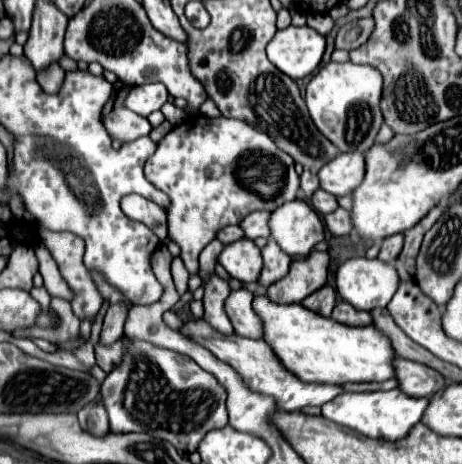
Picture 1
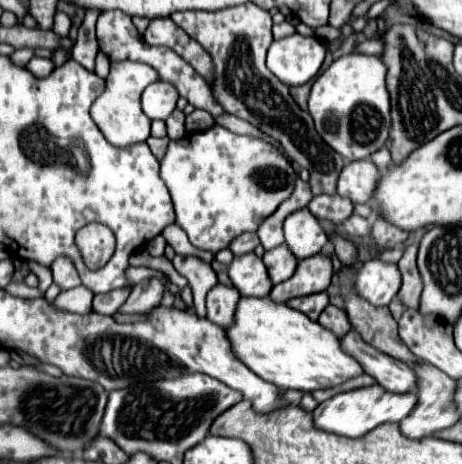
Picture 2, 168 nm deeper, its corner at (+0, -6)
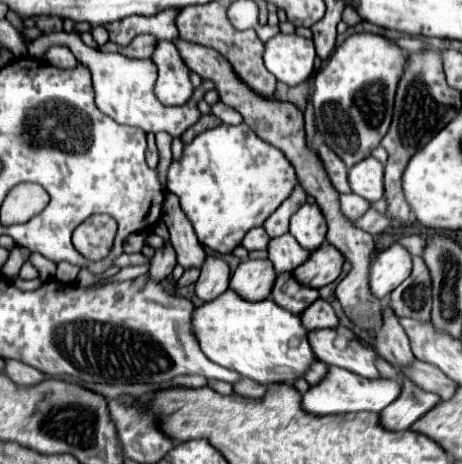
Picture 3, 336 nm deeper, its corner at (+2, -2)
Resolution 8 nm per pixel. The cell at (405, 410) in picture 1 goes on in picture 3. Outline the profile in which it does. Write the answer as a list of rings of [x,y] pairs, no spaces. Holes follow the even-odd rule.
[[[328,367],[326,377],[318,385],[310,385],[306,393],[302,393],[302,409],[312,415],[332,415],[332,413],[356,413],[356,411],[374,411],[380,413],[386,405],[390,405],[400,395],[400,383],[394,379],[366,379],[346,369]]]

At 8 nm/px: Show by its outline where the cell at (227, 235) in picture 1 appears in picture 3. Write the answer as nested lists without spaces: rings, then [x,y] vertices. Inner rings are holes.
[[[254,227],[254,229],[250,229],[250,231],[246,233],[242,245],[244,245],[248,251],[254,251],[254,249],[266,249],[266,247],[268,247],[268,241],[270,241],[270,237],[266,235],[264,227]]]

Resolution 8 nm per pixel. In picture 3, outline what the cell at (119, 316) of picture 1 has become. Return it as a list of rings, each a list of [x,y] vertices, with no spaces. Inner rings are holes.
[[[170,239],[164,241],[164,247],[156,249],[154,257],[152,257],[152,267],[150,267],[150,275],[156,281],[162,281],[166,275],[172,273],[172,269],[176,267],[176,255],[174,255],[174,247],[170,247]]]

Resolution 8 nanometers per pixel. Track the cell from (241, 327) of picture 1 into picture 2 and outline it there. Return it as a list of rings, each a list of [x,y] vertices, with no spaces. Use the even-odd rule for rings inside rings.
[[[216,285],[210,293],[208,293],[208,319],[224,329],[228,329],[234,321],[236,315],[236,305],[240,301],[240,293],[234,287],[226,287],[226,285]]]

